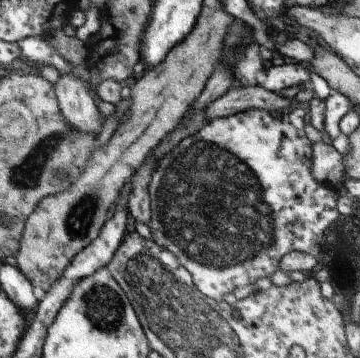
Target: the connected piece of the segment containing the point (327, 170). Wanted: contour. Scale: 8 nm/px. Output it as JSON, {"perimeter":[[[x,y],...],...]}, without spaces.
{"perimeter":[[[310,145],[310,174],[317,183],[339,186],[343,182],[342,156],[332,145]]]}

